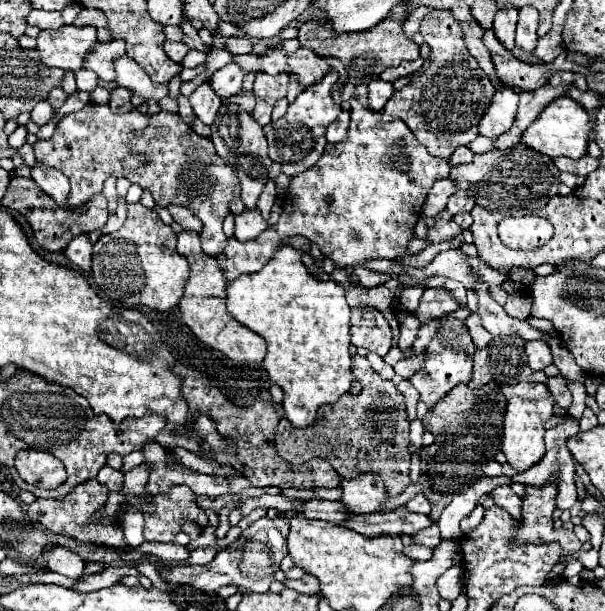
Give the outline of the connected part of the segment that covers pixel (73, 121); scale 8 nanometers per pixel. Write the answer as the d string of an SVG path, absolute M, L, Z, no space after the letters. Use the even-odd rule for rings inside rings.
M89 102L83 110L65 114L61 118L61 122L57 124L55 134L49 140L37 140L33 148L35 148L35 158L41 164L61 170L69 178L69 182L71 182L69 204L89 202L93 194L101 194L103 182L109 176L123 176L129 182L139 184L141 188L149 190L153 194L157 206L165 208L169 204L179 204L179 206L185 206L187 210L191 210L203 224L199 238L201 238L203 252L207 252L209 256L221 254L225 244L229 242L229 238L223 234L223 220L229 214L231 202L237 200L239 192L241 192L241 186L237 188L237 172L233 166L225 164L225 160L215 154L211 138L199 136L197 132L193 132L191 126L179 114L173 114L167 110L157 112L153 118L147 118L145 114L141 114L137 110L131 110L127 114L113 114L107 104ZM129 156L143 156L143 158L147 158L147 162L137 170L127 170L127 168L123 168L121 162Z

